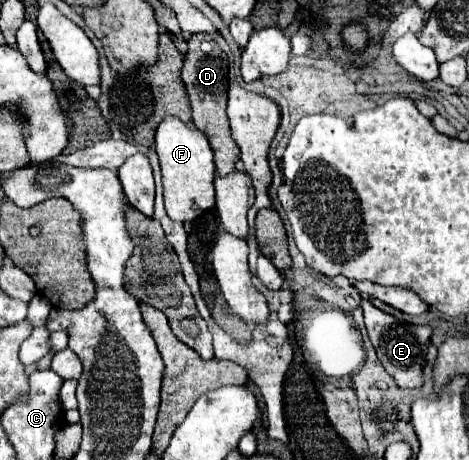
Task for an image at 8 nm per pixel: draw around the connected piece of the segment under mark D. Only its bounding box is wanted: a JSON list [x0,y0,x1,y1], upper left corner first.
[182,34,240,174]

